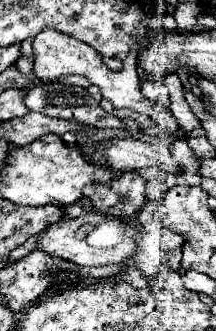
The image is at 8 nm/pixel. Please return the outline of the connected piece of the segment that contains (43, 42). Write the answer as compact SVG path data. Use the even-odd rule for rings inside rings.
M47 28L39 36L35 36L33 48L35 48L35 68L33 68L33 72L35 72L37 78L51 78L51 80L55 80L59 76L85 76L91 84L95 84L101 90L103 98L109 100L115 108L127 108L127 110L133 110L137 114L149 116L163 134L175 136L179 140L187 140L189 138L189 134L181 130L181 126L177 124L177 120L173 118L173 114L167 108L155 106L149 98L145 98L141 94L141 76L139 76L137 69L139 49L135 38L131 40L130 44L132 51L124 60L123 68L119 72L109 70L101 62L101 56L91 46L87 46L87 44L83 44L83 42L71 38L71 36L63 36L61 32L55 32L51 28Z

